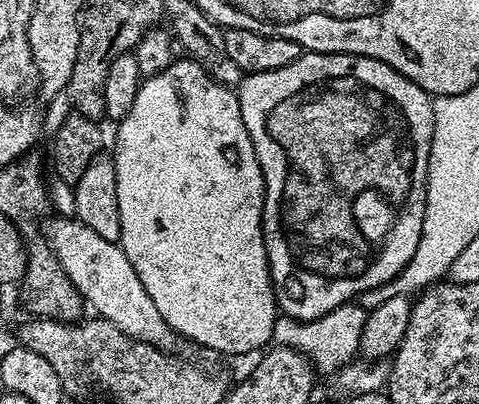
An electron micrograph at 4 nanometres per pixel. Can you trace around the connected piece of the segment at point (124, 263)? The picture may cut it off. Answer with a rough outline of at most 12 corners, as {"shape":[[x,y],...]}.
{"shape":[[70,216],[44,234],[74,288],[126,336],[172,352],[119,242]]}

